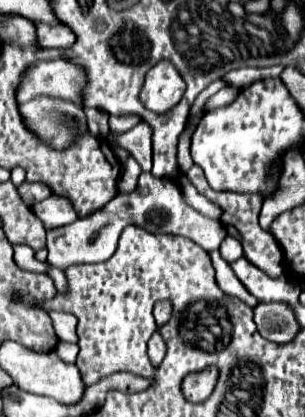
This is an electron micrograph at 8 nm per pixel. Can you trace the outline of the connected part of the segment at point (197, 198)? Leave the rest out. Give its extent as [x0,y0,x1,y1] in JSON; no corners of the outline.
[180,175,222,218]

